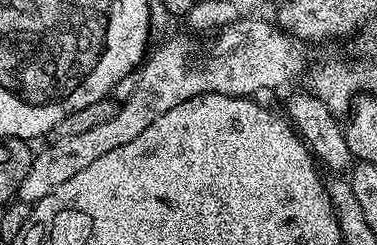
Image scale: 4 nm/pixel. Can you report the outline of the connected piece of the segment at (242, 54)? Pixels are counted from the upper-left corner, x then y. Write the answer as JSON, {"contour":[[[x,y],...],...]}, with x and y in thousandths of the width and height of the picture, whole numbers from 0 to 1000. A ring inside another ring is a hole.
{"contour":[[[660,65],[618,86],[562,159],[536,163],[544,167],[536,184],[523,167],[459,151],[416,204],[408,196],[371,269],[358,355],[340,367],[334,396],[342,400],[313,424],[305,486],[263,502],[252,535],[143,571],[143,592],[125,596],[111,624],[101,620],[82,665],[82,698],[72,698],[69,731],[53,751],[48,808],[80,833],[114,816],[146,780],[146,763],[156,763],[156,747],[178,747],[188,714],[210,714],[220,682],[252,665],[252,649],[284,633],[284,616],[305,616],[305,600],[347,584],[347,567],[358,567],[358,551],[379,551],[379,535],[390,535],[422,469],[443,469],[454,437],[475,437],[475,420],[496,404],[552,380],[668,400],[690,363],[735,363],[775,314],[793,310],[798,294],[806,302],[812,171],[756,131],[721,82],[690,86]]]}

